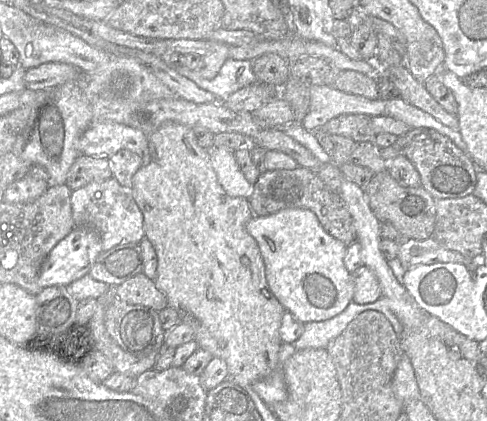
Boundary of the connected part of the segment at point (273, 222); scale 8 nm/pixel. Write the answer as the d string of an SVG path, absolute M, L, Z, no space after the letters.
M286 208L268 216L254 215L246 230L259 246L271 292L300 322L330 319L353 301L352 277L344 265L348 246L327 233L311 210Z

